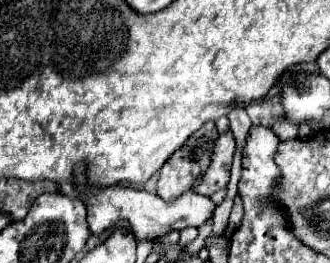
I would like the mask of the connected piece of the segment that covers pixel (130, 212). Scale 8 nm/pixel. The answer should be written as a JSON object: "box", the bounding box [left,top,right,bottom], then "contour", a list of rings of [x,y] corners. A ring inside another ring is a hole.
{"box":[82,186,216,240],"contour":[[[112,186],[112,190],[104,190],[104,194],[82,194],[82,196],[86,198],[88,202],[86,208],[90,210],[88,212],[90,234],[100,236],[116,222],[130,222],[132,232],[138,234],[138,240],[152,240],[154,236],[162,236],[172,230],[182,230],[188,226],[200,228],[216,208],[208,196],[196,192],[182,194],[176,202],[164,202],[156,194],[148,194],[134,188],[120,188],[120,186]]]}

